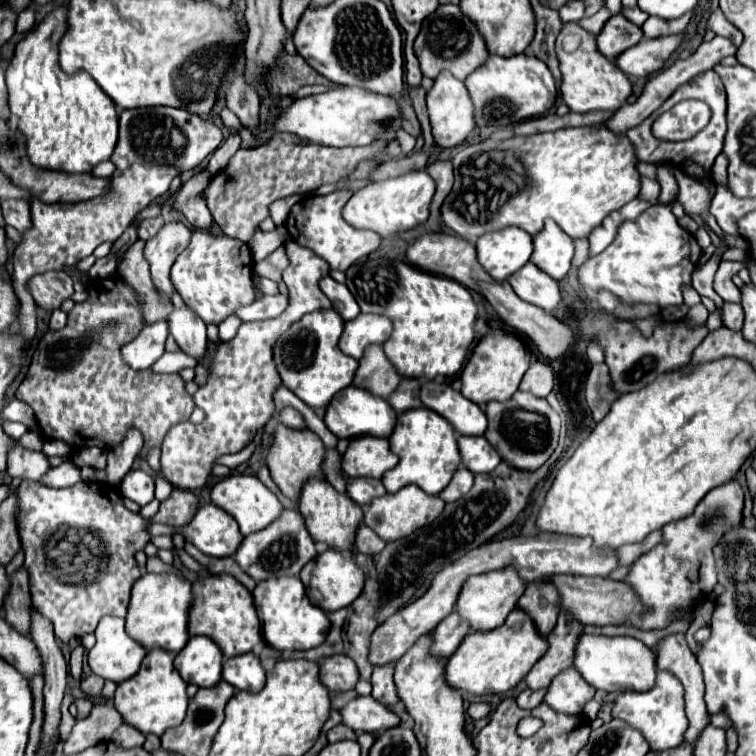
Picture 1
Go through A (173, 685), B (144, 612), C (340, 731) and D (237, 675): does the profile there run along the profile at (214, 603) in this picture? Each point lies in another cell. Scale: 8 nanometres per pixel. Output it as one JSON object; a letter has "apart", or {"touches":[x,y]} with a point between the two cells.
{"A":"apart","B":{"touches":[188,610]},"C":"apart","D":{"touches":[240,654]}}

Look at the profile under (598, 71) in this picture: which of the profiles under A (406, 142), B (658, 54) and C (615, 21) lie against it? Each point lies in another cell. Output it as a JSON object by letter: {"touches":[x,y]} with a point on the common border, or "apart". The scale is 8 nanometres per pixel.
{"A":"apart","B":{"touches":[622,70]},"C":{"touches":[600,51]}}

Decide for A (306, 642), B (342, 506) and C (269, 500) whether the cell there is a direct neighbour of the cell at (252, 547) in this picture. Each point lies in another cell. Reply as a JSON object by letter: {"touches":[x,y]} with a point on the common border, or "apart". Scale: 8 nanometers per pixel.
{"A":{"touches":[277,576]},"B":{"touches":[306,527]},"C":{"touches":[267,525]}}

